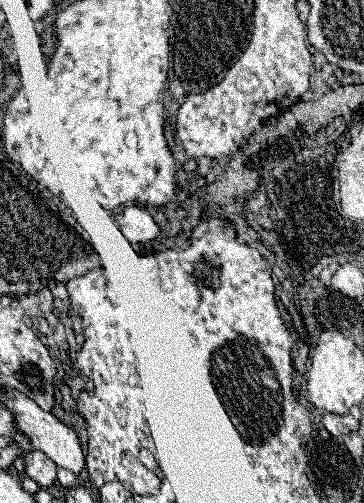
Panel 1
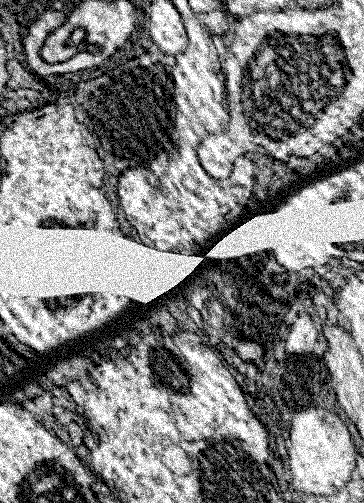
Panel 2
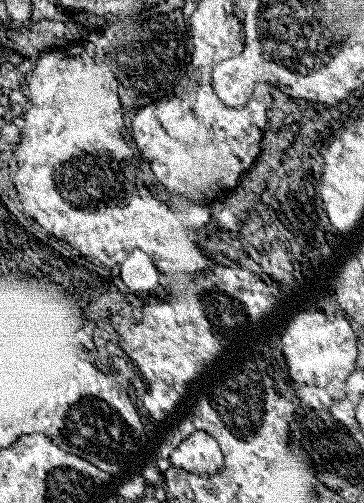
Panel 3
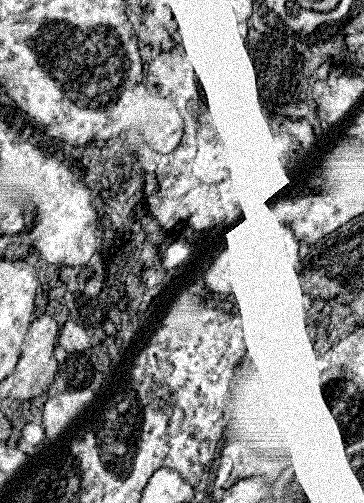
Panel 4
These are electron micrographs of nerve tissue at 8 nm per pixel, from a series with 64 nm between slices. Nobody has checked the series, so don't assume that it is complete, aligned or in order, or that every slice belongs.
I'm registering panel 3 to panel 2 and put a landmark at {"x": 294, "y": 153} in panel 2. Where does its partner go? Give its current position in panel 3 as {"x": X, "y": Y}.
{"x": 315, "y": 93}

